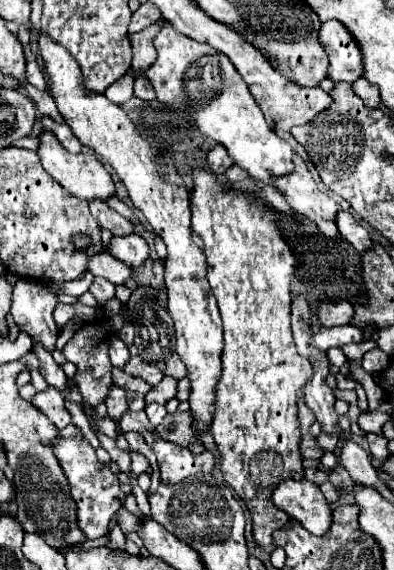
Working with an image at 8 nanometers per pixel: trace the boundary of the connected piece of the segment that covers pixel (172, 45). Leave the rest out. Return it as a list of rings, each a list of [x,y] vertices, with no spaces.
[[[169,22],[163,24],[153,44],[157,60],[147,70],[131,70],[131,74],[145,76],[161,104],[191,112],[203,136],[225,146],[235,164],[265,184],[271,184],[271,176],[283,176],[293,170],[293,148],[267,126],[261,108],[225,54],[185,34],[177,34]]]

